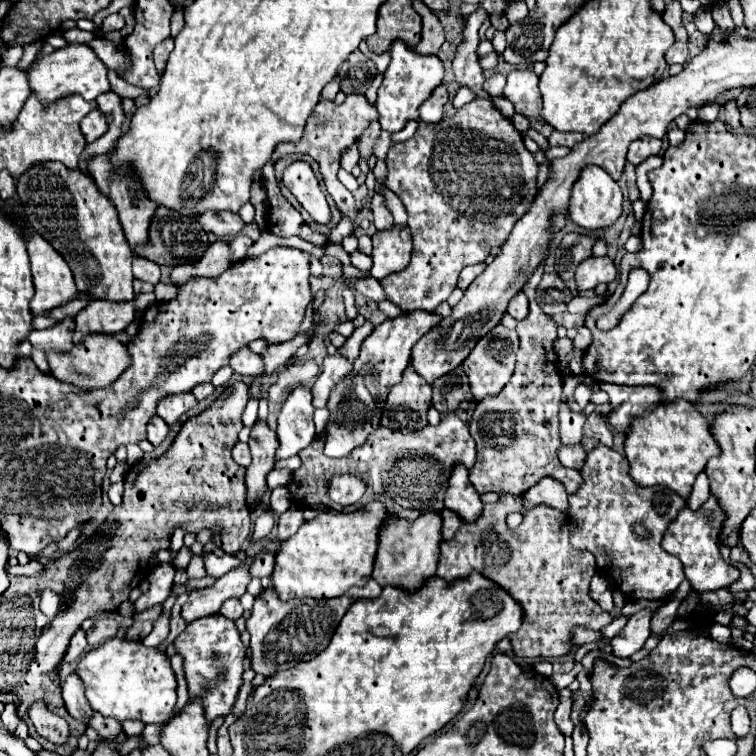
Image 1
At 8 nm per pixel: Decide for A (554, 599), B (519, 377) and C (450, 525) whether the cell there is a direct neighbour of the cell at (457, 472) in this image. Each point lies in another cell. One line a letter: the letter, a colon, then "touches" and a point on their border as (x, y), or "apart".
A: touches (476, 517)
B: touches (472, 483)
C: touches (456, 513)

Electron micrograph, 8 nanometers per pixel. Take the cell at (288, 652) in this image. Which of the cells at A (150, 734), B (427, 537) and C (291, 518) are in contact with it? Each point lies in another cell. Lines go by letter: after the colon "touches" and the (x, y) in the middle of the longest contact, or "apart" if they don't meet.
A: apart
B: touches (376, 581)
C: apart

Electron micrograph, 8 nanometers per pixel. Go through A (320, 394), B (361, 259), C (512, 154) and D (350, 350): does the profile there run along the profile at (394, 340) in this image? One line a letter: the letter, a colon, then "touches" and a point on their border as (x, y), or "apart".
A: touches (337, 384)
B: apart
C: touches (418, 310)
D: touches (360, 344)

